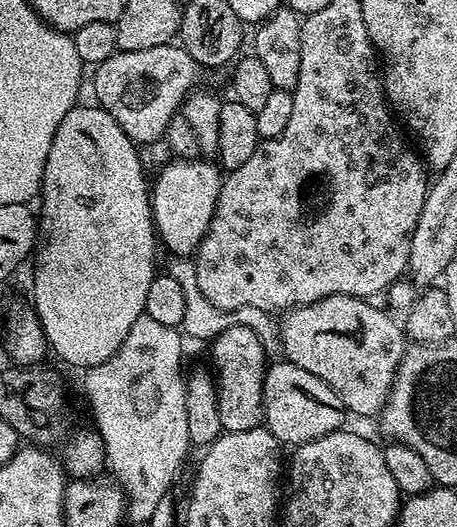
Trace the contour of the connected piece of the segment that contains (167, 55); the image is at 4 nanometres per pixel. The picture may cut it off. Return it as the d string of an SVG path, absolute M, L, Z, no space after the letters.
M170 42L136 52L117 51L94 72L98 107L115 119L135 145L144 146L166 137L169 122L182 109L183 99L200 83L201 66L182 46Z

